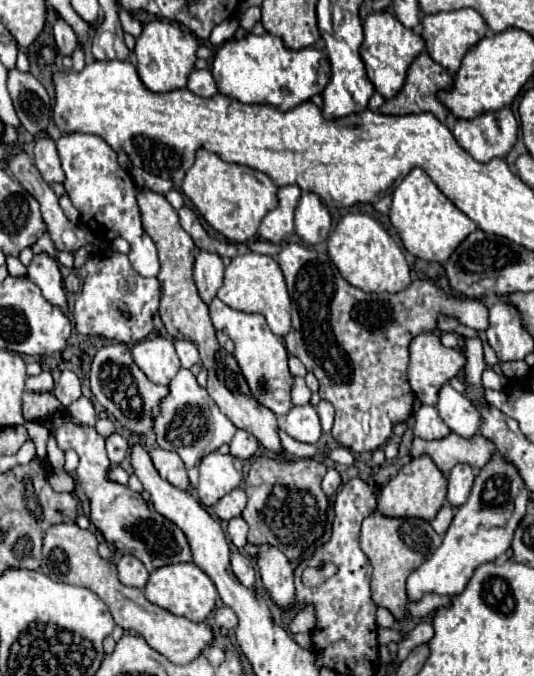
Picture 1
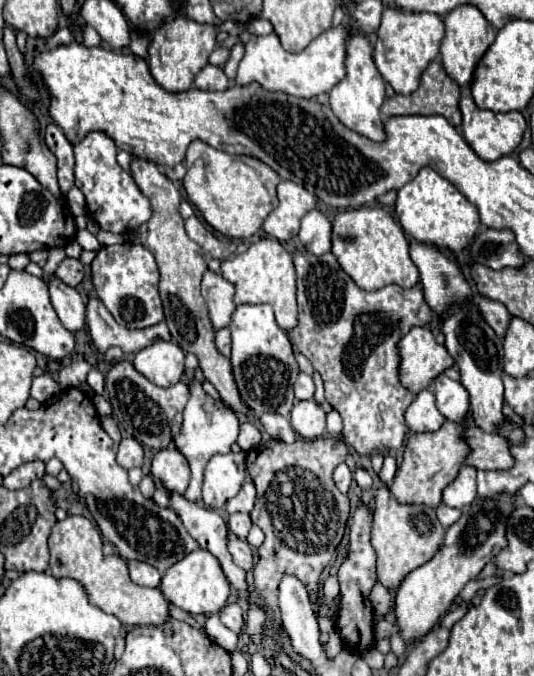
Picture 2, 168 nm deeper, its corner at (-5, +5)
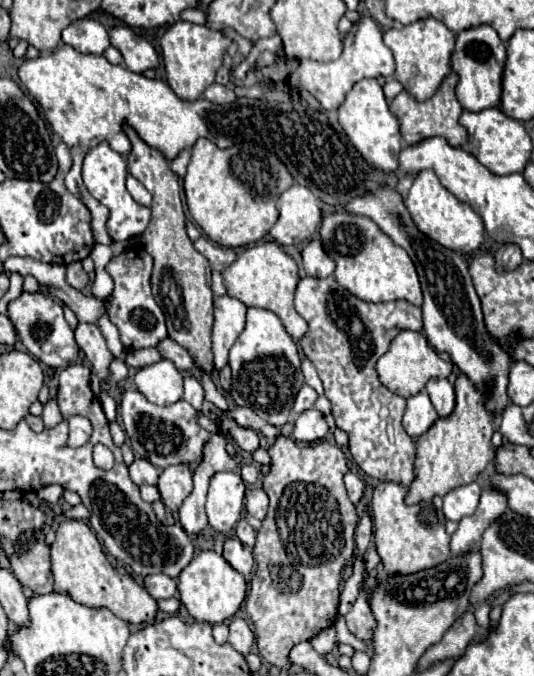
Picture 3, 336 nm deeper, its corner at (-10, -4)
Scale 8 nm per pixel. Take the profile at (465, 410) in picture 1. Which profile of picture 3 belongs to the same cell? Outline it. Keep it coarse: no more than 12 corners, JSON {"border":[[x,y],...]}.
{"border":[[432,378],[426,392],[438,412],[448,416],[456,404],[454,386]]}

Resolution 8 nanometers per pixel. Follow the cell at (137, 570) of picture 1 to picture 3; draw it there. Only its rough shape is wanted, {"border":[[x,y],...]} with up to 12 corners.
{"border":[[166,574],[144,578],[154,600],[178,594],[178,582]]}

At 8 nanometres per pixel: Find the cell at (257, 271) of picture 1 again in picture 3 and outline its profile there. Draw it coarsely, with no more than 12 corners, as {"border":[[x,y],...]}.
{"border":[[276,242],[246,248],[226,270],[228,296],[274,312],[300,340],[296,262]]}

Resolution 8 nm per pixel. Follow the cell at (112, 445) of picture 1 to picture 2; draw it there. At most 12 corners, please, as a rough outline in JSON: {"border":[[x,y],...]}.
{"border":[[123,437],[117,463],[123,469],[143,465],[143,445]]}

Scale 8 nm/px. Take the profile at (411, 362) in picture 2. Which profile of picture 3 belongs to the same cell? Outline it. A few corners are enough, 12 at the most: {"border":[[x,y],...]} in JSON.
{"border":[[400,330],[376,374],[402,398],[428,378],[448,378],[444,362],[422,332]]}

